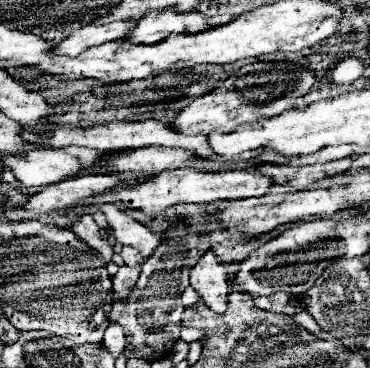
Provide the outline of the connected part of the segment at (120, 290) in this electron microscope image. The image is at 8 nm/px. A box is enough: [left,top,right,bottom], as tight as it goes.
[112,266,140,302]

